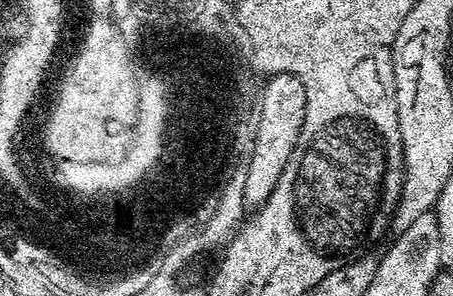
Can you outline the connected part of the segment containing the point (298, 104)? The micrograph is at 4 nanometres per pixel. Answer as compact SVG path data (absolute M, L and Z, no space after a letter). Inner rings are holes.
M280 73L267 78L262 93L259 127L248 155L248 181L244 185L244 197L254 209L261 207L272 189L276 189L276 181L280 173L284 173L284 165L288 157L292 157L294 146L300 137L306 108L304 81L300 81L300 77L292 73Z

